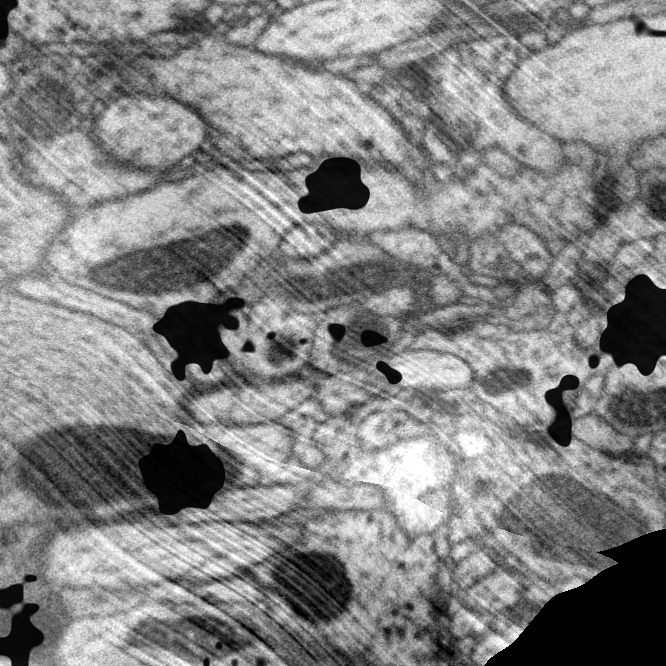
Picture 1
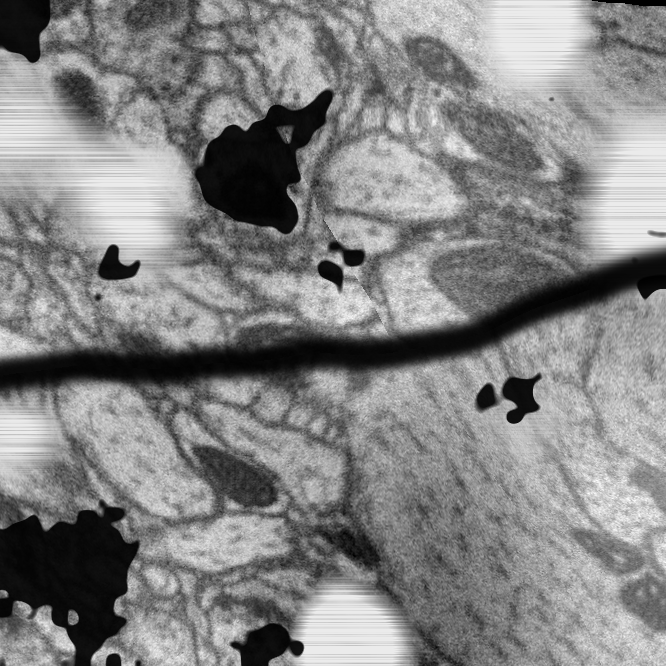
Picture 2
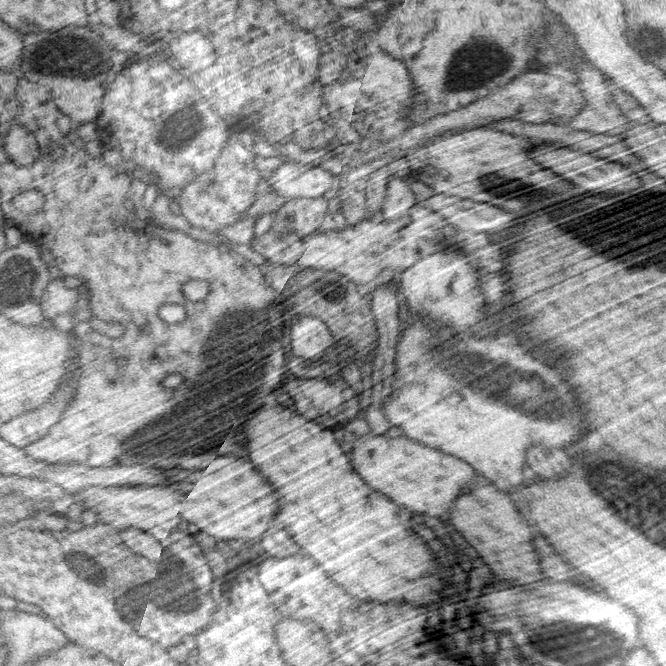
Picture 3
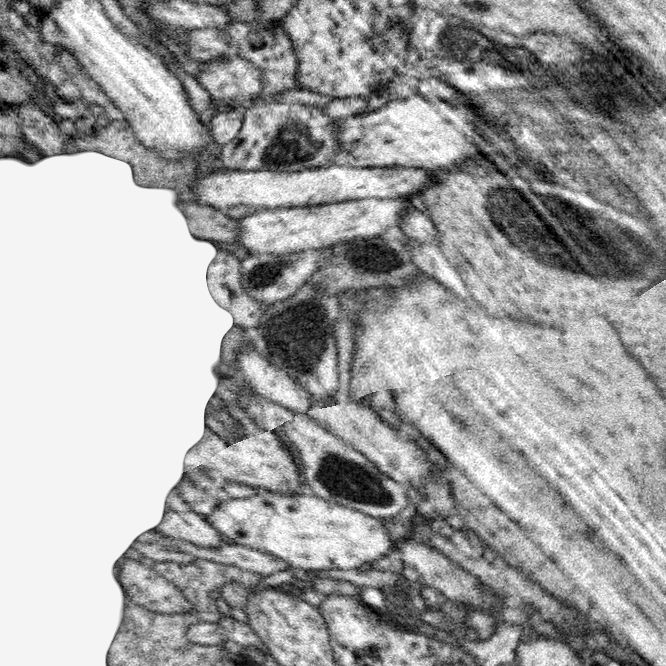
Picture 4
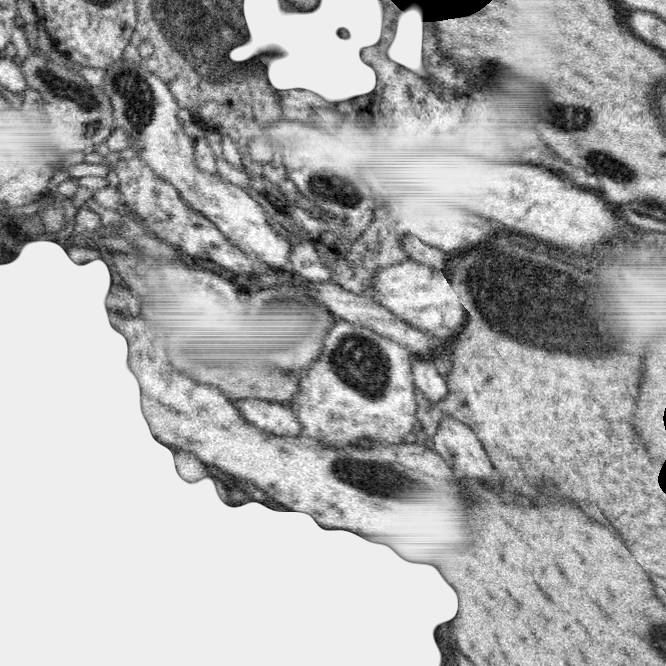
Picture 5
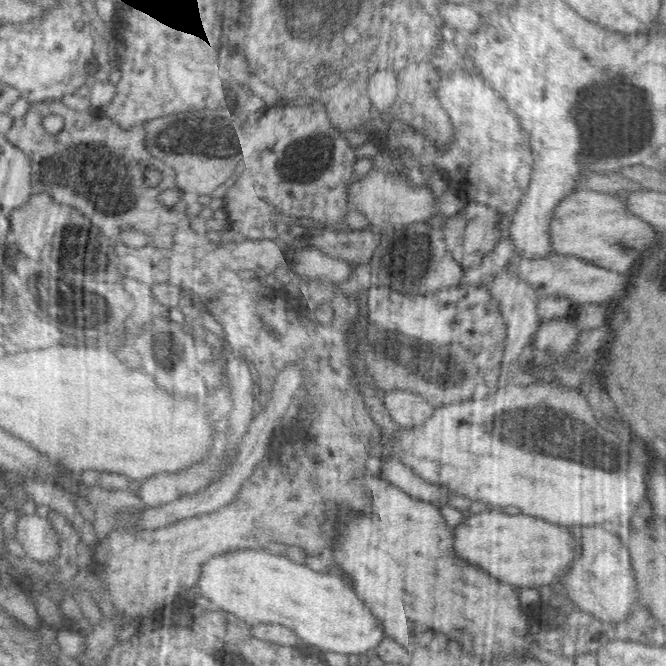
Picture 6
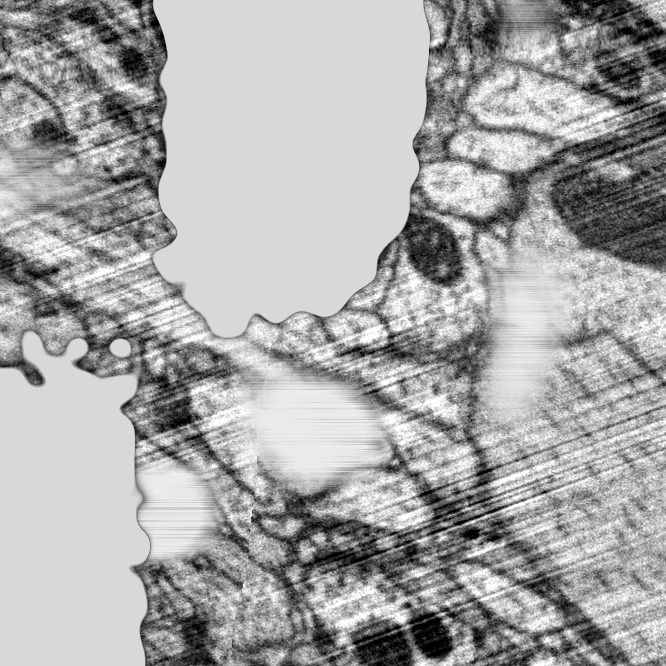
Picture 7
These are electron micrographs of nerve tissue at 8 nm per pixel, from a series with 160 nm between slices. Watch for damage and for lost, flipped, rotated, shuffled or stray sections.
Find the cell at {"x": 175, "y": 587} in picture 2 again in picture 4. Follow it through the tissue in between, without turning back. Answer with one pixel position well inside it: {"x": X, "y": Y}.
{"x": 248, "y": 559}

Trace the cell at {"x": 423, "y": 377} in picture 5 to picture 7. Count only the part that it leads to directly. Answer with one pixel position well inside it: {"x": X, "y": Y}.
{"x": 492, "y": 251}

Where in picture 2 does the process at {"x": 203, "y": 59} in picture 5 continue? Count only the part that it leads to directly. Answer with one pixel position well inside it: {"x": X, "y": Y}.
{"x": 138, "y": 26}

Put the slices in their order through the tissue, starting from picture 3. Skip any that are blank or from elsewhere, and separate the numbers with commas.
3, 6, 1, 5, 7, 2, 4

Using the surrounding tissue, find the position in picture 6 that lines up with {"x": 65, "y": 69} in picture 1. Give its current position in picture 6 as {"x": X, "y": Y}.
{"x": 525, "y": 633}

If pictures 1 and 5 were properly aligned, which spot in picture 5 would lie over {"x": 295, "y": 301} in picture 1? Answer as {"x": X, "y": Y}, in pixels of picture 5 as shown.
{"x": 330, "y": 388}

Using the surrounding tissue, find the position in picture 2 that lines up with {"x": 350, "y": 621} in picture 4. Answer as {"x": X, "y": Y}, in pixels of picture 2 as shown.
{"x": 218, "y": 621}

